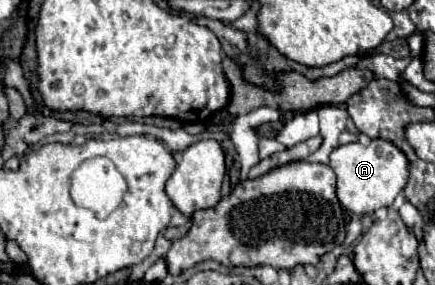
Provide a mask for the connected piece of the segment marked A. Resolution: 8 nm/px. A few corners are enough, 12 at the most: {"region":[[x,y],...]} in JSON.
{"region":[[397,146],[335,148],[337,198],[357,216],[391,206],[409,178]]}

